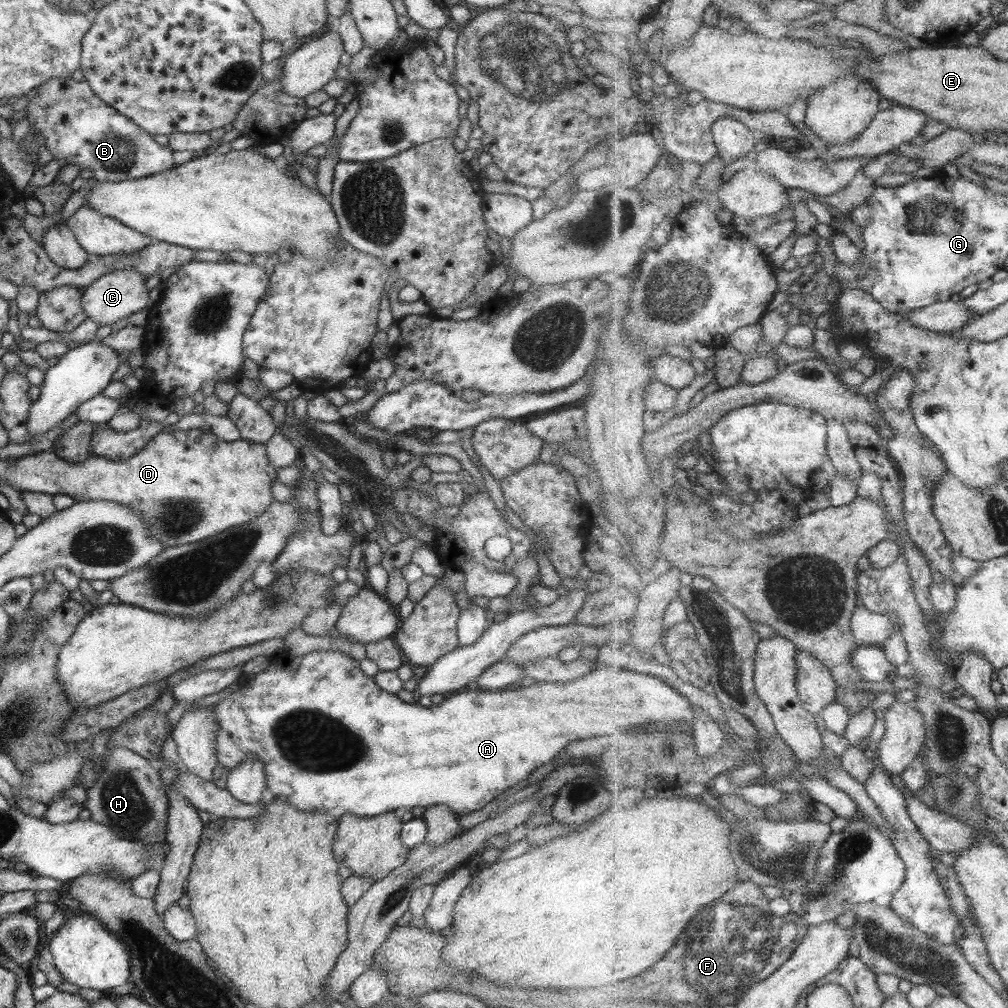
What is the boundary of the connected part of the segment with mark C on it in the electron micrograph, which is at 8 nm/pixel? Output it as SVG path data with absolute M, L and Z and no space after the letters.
M132 268L117 269L113 272L99 276L85 288L80 298L81 310L86 318L90 318L98 326L113 324L116 320L135 314L141 309L146 309L149 302L147 298L148 290L145 288L146 279Z

